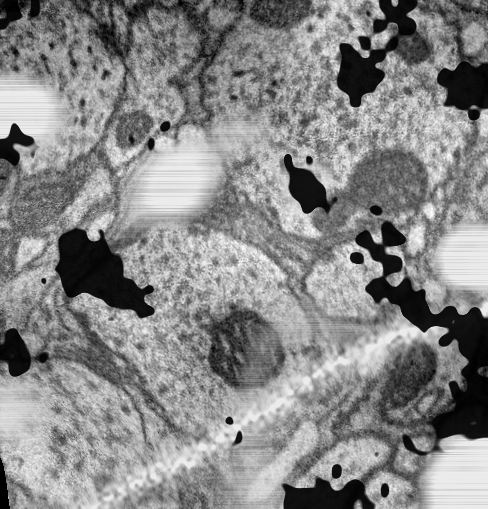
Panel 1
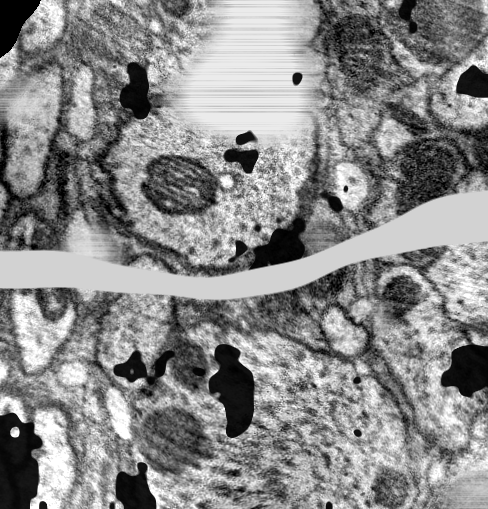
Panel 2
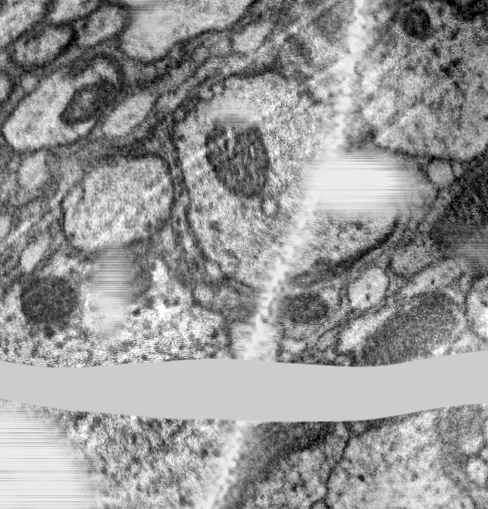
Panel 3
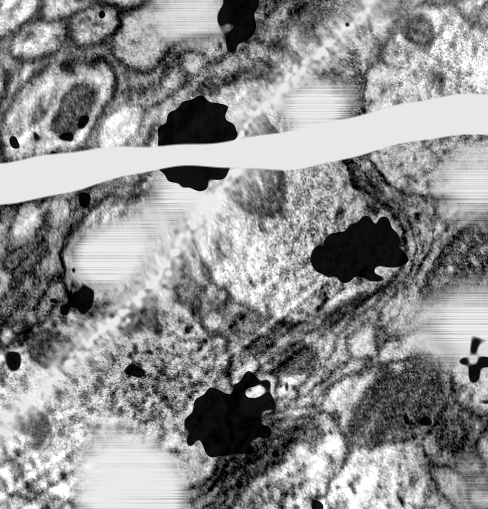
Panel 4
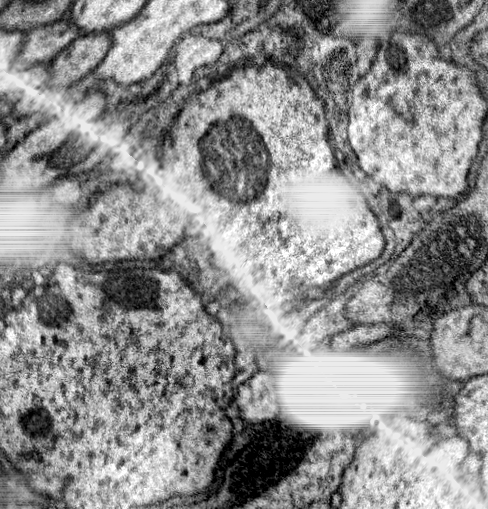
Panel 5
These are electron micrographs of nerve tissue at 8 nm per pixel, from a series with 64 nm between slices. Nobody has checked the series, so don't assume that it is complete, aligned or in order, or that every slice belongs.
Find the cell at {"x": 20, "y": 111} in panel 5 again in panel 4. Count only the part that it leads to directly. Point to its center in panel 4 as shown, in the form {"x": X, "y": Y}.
{"x": 38, "y": 39}

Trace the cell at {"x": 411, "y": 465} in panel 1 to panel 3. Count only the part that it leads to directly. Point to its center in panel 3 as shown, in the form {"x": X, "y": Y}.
{"x": 89, "y": 32}

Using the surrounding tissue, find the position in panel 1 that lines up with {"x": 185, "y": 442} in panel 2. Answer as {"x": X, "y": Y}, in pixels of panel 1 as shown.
{"x": 384, "y": 171}

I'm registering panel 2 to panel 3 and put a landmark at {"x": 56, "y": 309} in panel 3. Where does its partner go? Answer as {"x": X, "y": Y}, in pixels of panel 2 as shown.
{"x": 175, "y": 447}

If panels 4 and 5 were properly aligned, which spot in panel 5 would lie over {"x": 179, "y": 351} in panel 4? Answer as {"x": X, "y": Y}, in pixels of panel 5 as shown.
{"x": 182, "y": 331}

